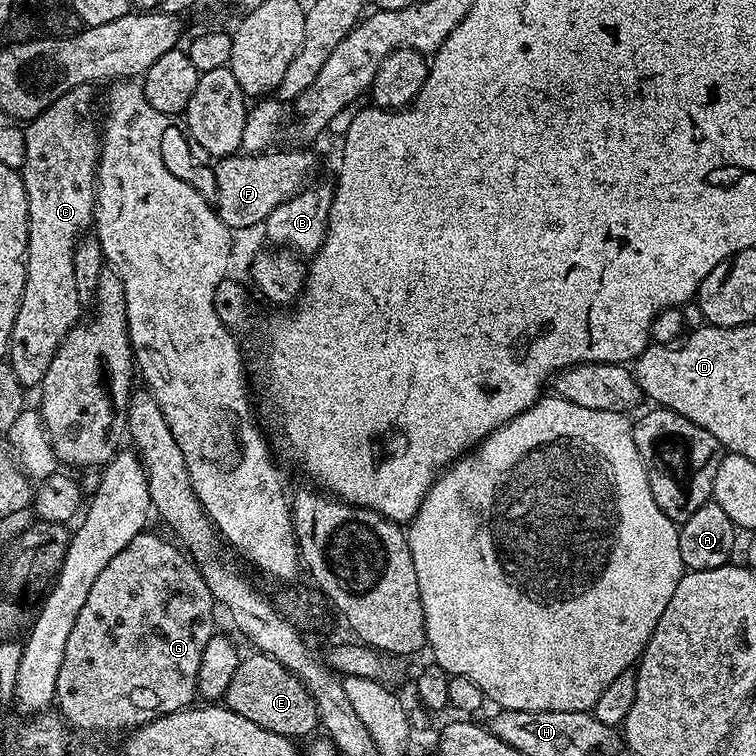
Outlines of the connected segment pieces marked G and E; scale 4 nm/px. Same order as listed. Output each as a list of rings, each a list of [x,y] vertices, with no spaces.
[[[151,530],[139,532],[134,542],[130,542],[130,546],[122,550],[122,554],[115,556],[106,565],[106,570],[98,574],[94,586],[90,586],[90,594],[77,620],[74,621],[74,630],[70,630],[70,639],[66,641],[66,655],[62,658],[62,671],[58,673],[54,704],[69,729],[76,731],[77,728],[84,736],[112,736],[115,732],[127,734],[133,728],[141,728],[142,725],[149,724],[151,720],[156,720],[159,716],[174,714],[178,710],[189,707],[197,699],[196,683],[202,666],[202,650],[206,650],[206,642],[210,642],[210,638],[217,631],[215,612],[218,612],[218,605],[216,599],[210,594],[210,586],[206,586],[202,574],[196,569],[192,557],[179,543],[168,540],[155,536]]]
[[[263,654],[251,655],[245,655],[238,670],[234,670],[234,678],[230,678],[230,686],[222,698],[223,703],[234,710],[234,714],[242,714],[242,718],[250,718],[250,722],[255,722],[274,734],[289,738],[311,737],[316,709],[312,706],[310,690],[293,672],[286,670],[282,662]]]

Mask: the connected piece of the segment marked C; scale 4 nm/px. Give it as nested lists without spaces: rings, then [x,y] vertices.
[[[91,84],[78,86],[23,125],[28,251],[20,309],[8,339],[6,360],[28,390],[46,378],[54,354],[82,316],[78,290],[74,290],[74,250],[93,227],[96,215],[96,167],[102,135],[98,116],[96,120],[96,90]]]

